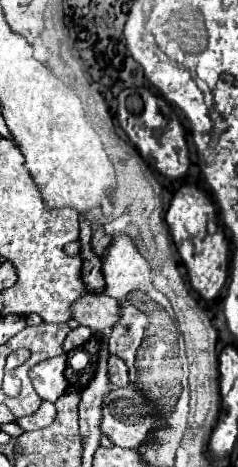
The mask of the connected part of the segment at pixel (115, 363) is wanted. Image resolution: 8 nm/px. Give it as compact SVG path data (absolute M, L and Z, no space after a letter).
M111 355L109 357L109 381L115 385L115 387L127 387L129 385L129 379L127 379L127 367L123 363L123 359Z

